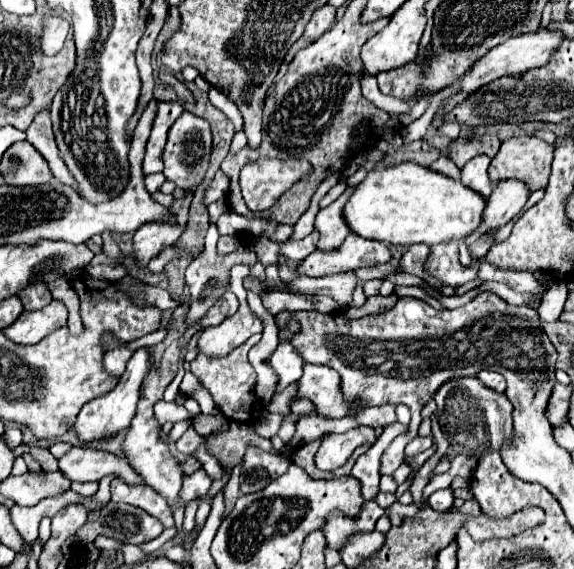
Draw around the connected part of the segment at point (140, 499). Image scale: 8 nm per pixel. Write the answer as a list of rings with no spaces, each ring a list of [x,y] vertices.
[[[115,478],[111,482],[111,500],[125,502],[125,504],[145,510],[147,514],[161,520],[161,524],[165,528],[171,528],[175,524],[167,500],[161,494],[157,494],[155,490],[151,490],[151,486],[147,486],[147,484],[143,484],[143,486],[127,484],[127,482],[121,482],[121,478]]]

